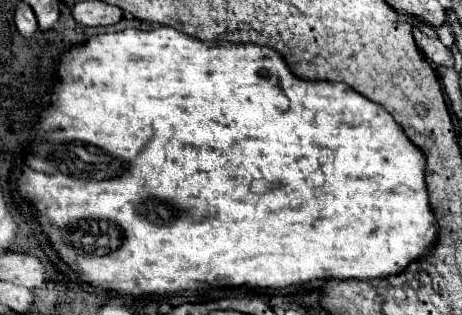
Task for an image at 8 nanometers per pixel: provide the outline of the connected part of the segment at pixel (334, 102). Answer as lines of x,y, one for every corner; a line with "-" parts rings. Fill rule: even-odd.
158,27
152,31
138,31
138,29
126,29
120,33
104,33
104,35
93,36
88,41
72,46
66,51
62,65
60,65
60,83
54,87
54,93
50,97
52,105
48,107
48,115
40,121
38,127
38,135
36,141
32,145
32,153
26,159
26,165
36,171
36,173
46,173
46,181
44,177
32,177
36,179
32,187
20,187
20,191
24,193
24,197
28,201
34,203
36,207
36,217
40,221
40,225
44,227
44,233
48,235
52,247
60,253
60,257
88,283
96,285
96,287
108,287
114,289
118,293
126,293
133,297
141,297
144,295
155,295
158,297
172,296
176,293
190,290
197,291
200,288
208,288
208,285
214,287
240,287
240,285
250,285
250,287
288,287
288,285
302,285
314,279
374,279
374,277
388,277
388,275
396,275
402,273
412,261
426,257
428,249
432,249
434,241
436,241
436,233
438,229
436,225
436,217
430,209
430,201
428,201
428,187
424,181
424,173
426,173
426,157
424,153
420,153
420,149
416,149
416,145
412,145
412,141
408,141
408,137
404,135
404,131
400,129
400,125
392,119
392,115
376,105
374,101
364,99
360,93
356,93
350,85
344,83
324,83
324,81
308,81
308,79
300,79
296,77
286,61
280,57
280,53
276,53
272,47
266,45
256,45
256,43
230,43
230,41
200,41
192,35
180,33
174,27
-
258,181
264,183
264,191
256,193
252,189
252,185
256,185

